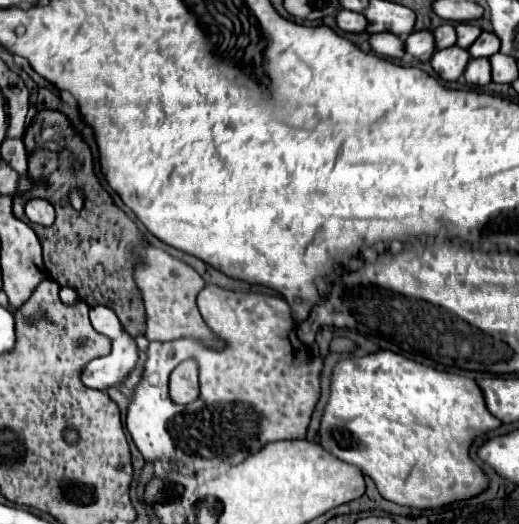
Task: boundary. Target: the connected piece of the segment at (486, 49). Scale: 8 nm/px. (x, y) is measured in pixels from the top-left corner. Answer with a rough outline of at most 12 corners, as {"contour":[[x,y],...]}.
{"contour":[[482,32],[468,48],[472,58],[496,54],[500,40],[492,32]]}

